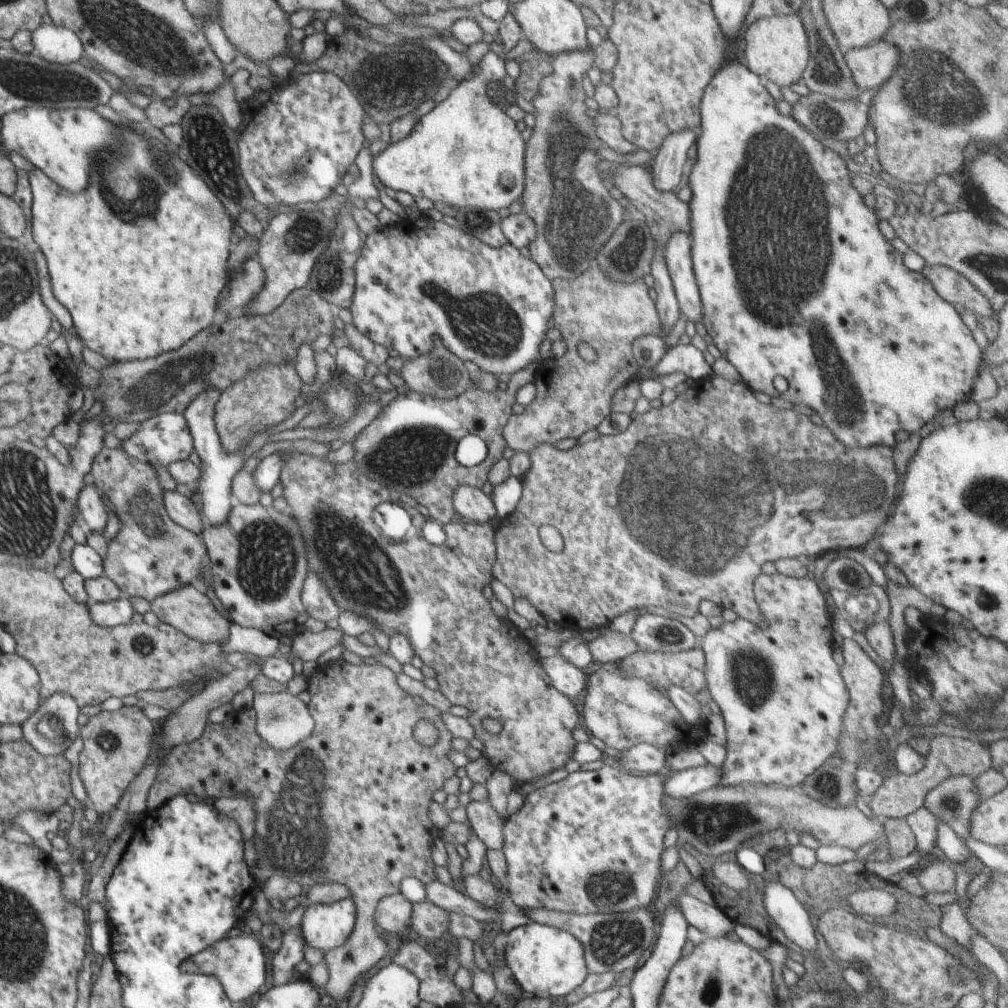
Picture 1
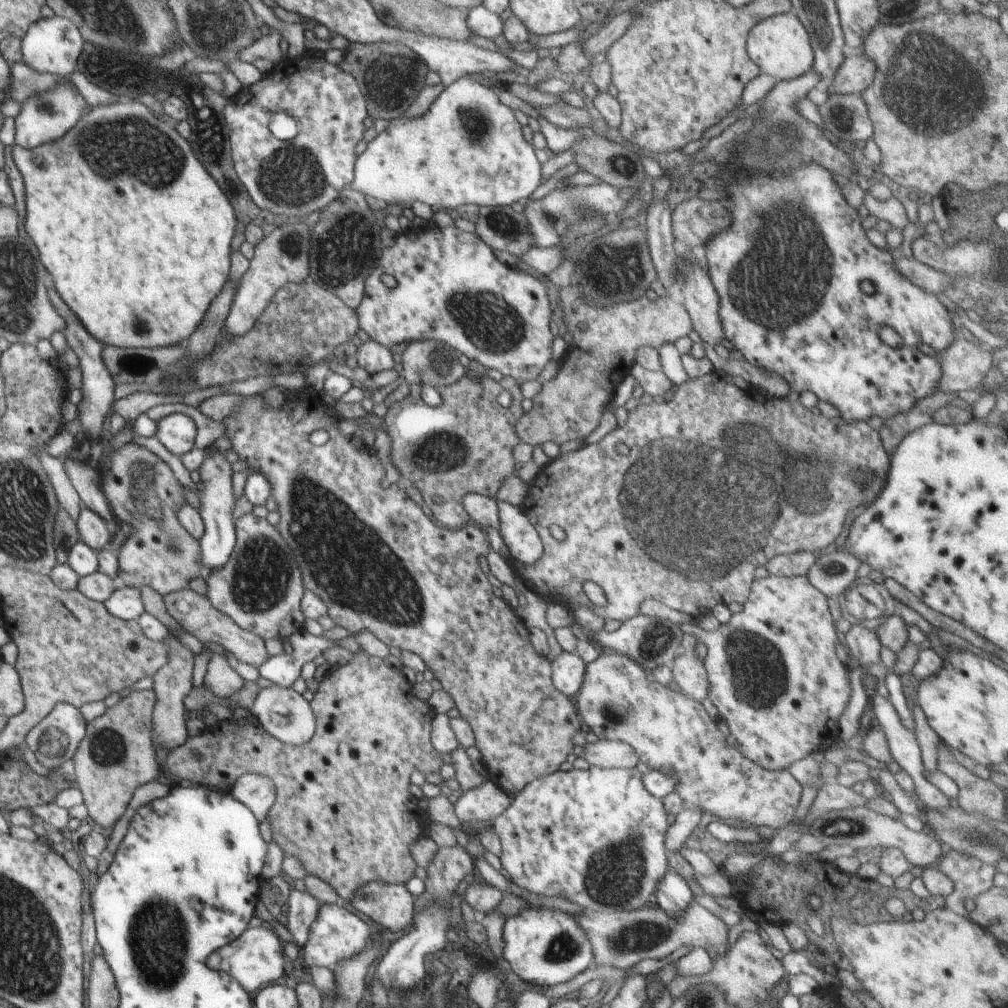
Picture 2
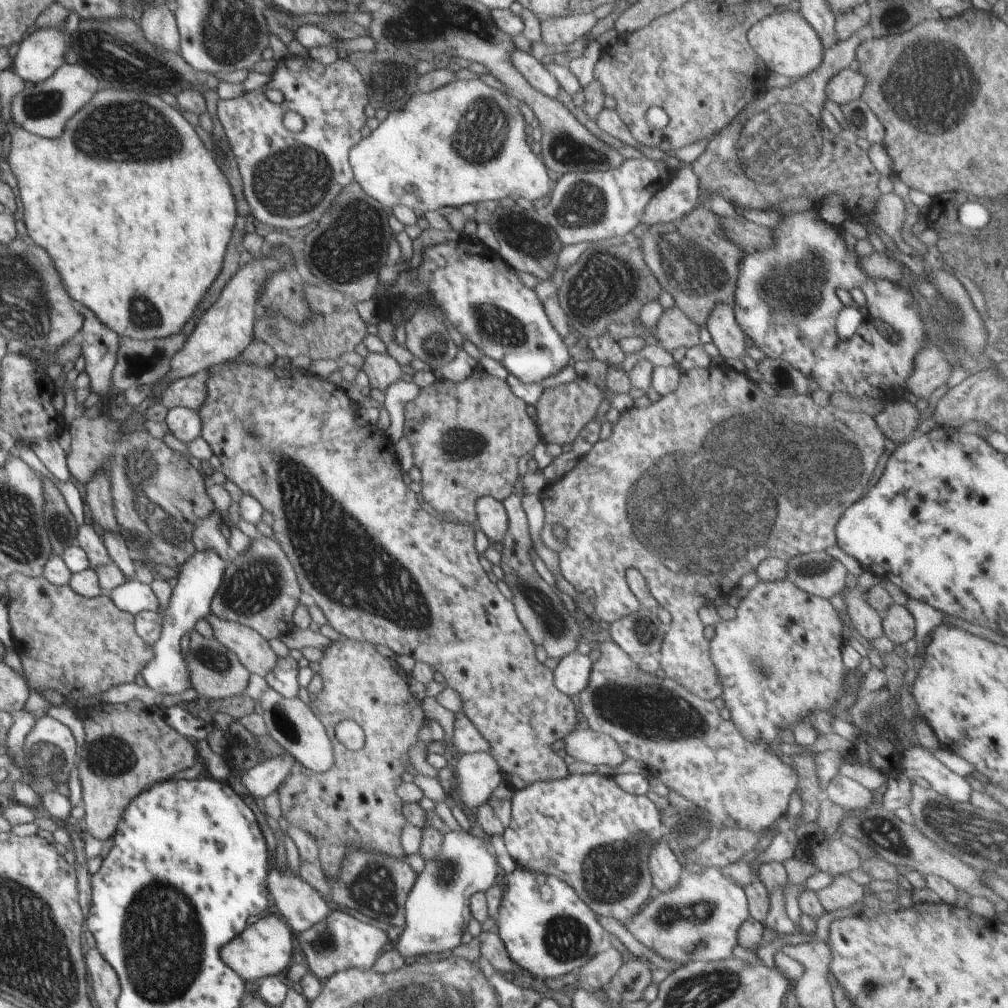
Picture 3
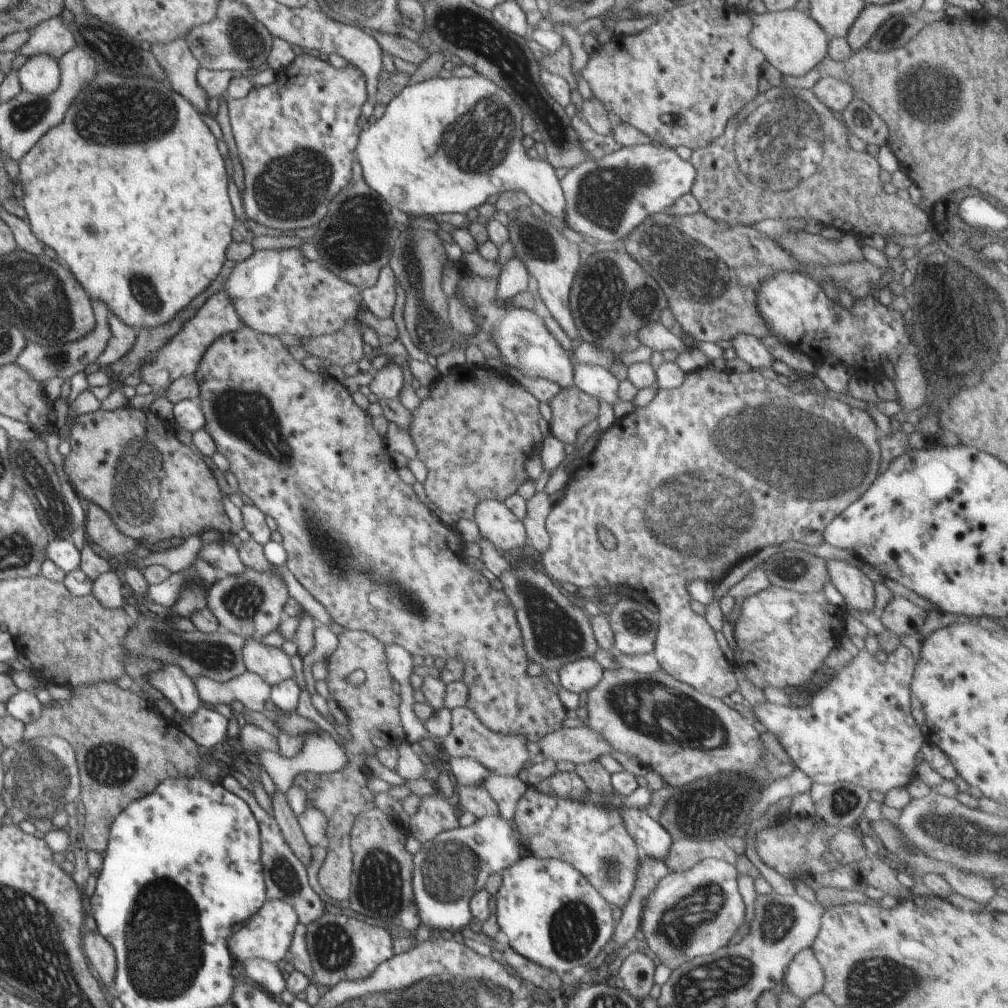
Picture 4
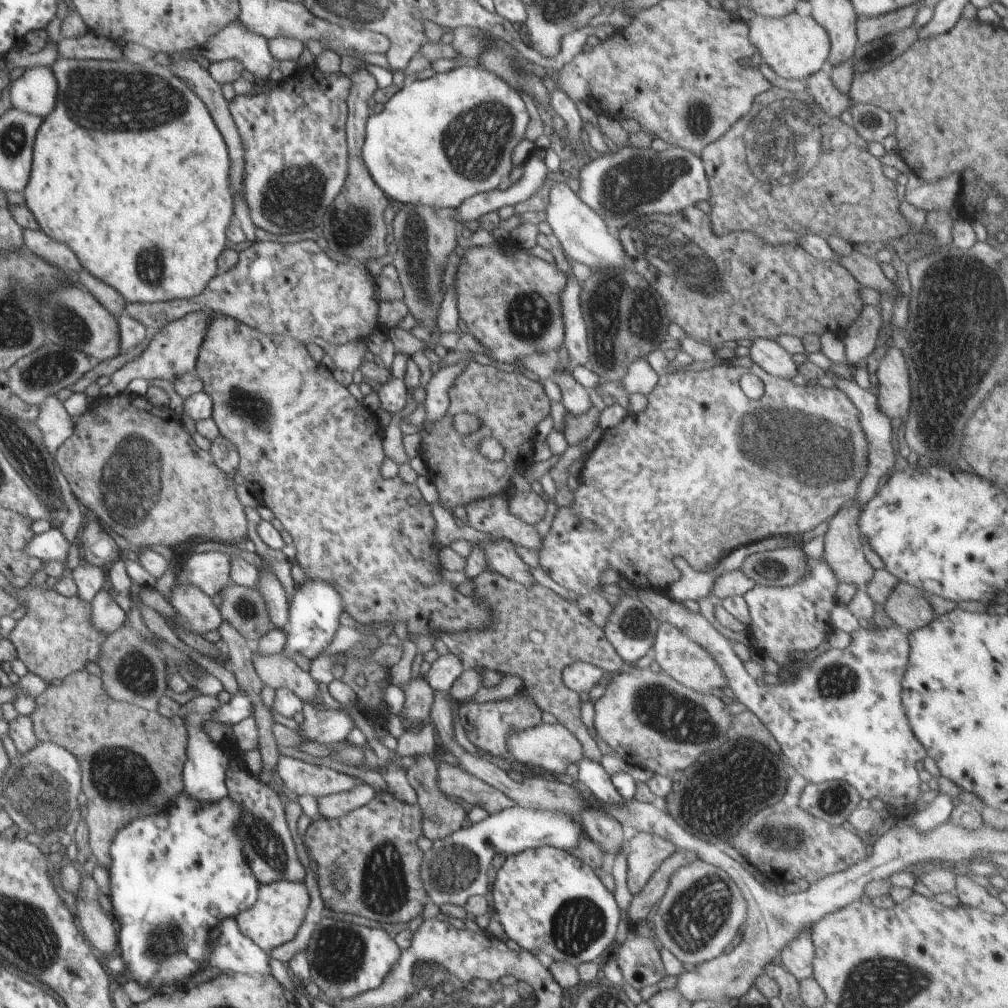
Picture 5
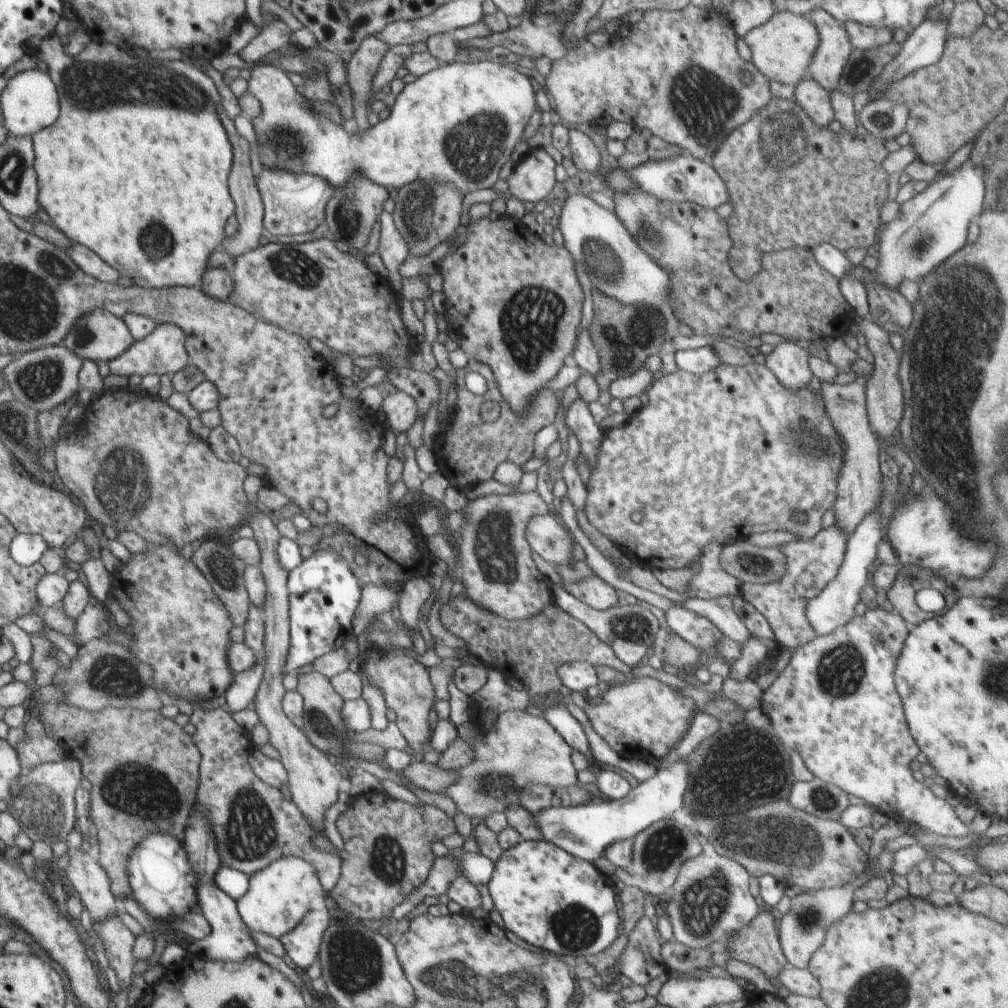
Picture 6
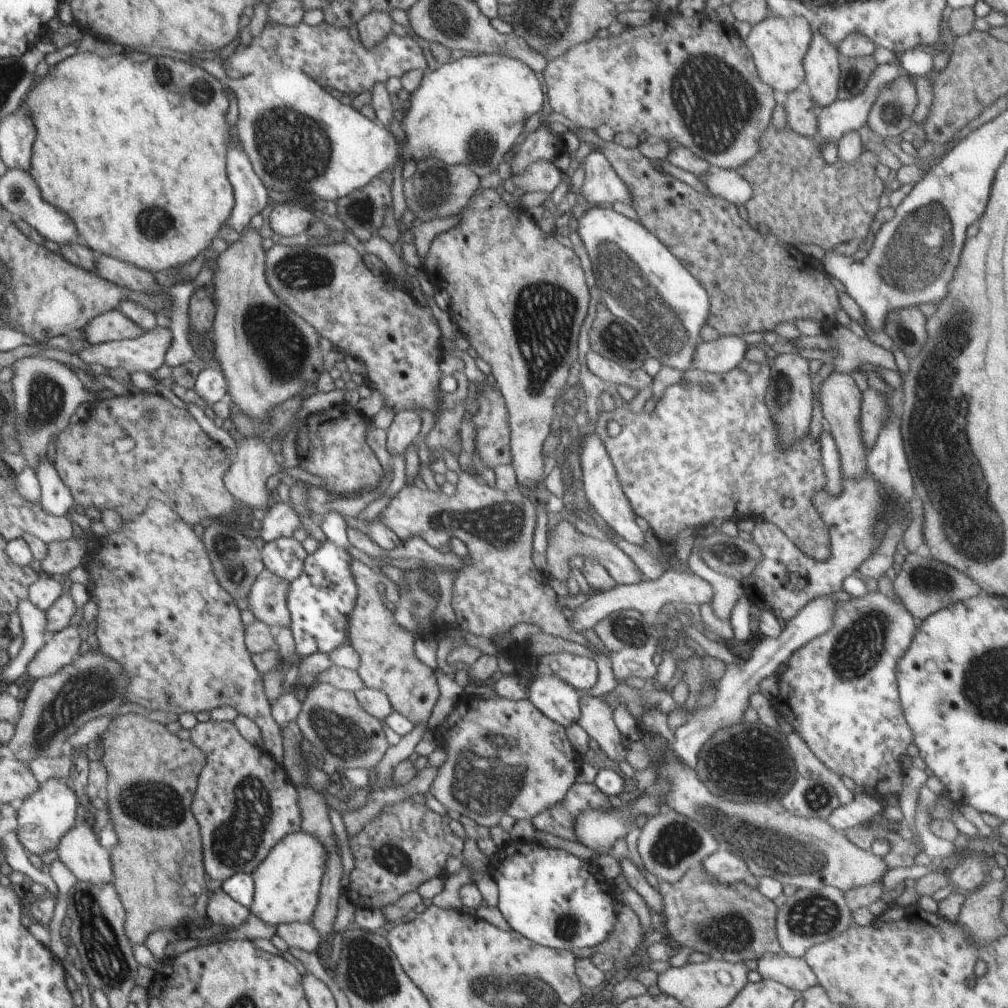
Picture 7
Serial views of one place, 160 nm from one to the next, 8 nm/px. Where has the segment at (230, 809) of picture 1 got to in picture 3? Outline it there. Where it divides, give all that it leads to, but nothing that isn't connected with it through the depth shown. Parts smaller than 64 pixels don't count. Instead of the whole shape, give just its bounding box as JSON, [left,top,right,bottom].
[241,750,296,800]

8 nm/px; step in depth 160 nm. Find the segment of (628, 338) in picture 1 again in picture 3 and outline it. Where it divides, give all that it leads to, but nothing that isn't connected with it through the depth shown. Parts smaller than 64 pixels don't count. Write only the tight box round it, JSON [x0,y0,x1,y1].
[532,304,701,444]

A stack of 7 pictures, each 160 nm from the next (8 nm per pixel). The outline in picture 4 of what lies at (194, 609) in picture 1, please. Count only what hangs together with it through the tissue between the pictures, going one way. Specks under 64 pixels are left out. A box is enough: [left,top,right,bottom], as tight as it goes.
[242,638,294,686]

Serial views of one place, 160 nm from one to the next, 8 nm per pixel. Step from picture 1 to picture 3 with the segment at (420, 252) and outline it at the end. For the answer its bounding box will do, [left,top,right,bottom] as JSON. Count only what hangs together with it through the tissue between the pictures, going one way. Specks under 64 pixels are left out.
[373,235,573,383]

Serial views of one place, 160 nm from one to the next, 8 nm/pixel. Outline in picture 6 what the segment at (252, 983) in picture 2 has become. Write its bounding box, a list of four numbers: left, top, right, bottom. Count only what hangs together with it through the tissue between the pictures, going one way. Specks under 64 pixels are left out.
[236,856,324,939]

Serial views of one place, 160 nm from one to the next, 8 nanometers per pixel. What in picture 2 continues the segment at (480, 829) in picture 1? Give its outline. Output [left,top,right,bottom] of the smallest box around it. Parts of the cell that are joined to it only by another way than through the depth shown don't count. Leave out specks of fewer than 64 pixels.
[454,781,513,823]

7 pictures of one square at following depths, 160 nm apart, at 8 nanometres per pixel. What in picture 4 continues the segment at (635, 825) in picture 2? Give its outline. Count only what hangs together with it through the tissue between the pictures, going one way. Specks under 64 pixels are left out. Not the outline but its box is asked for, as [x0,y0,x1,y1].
[514,786,652,908]

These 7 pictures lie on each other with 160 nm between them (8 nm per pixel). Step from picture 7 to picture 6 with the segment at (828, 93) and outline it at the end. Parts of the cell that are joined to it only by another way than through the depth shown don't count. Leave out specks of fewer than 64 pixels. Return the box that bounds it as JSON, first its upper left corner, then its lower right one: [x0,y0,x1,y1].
[808,7,854,92]

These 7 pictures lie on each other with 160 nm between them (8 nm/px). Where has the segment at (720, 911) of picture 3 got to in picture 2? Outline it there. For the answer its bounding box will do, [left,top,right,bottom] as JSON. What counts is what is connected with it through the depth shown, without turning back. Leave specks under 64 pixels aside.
[574,898,730,970]

